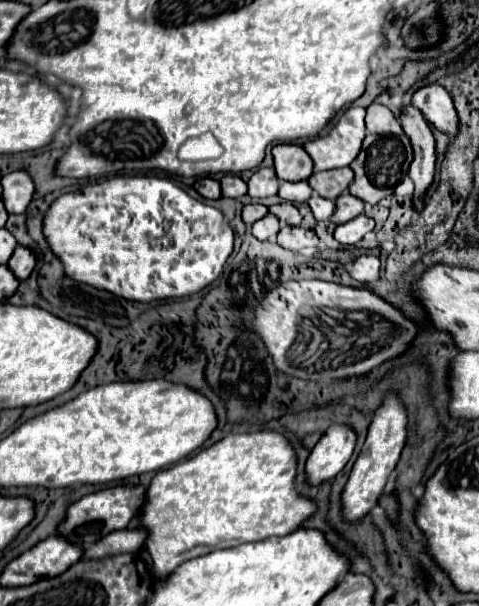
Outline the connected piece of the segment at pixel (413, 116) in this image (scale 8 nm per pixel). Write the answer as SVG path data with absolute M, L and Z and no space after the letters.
M413 105L405 107L399 119L405 133L411 137L411 145L415 153L413 163L409 167L409 177L415 183L415 193L413 193L415 213L421 213L425 207L425 193L433 183L433 175L435 175L435 161L437 161L435 139L431 135L427 121Z

